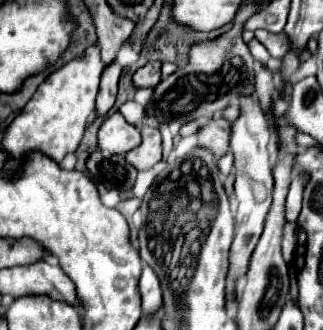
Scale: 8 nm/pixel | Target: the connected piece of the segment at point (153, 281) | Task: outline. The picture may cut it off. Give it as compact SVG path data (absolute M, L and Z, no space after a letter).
M151 266L143 268L141 280L139 280L139 292L143 298L143 312L153 312L157 310L157 306L163 304L163 292L161 292L161 284L157 274L151 270Z

